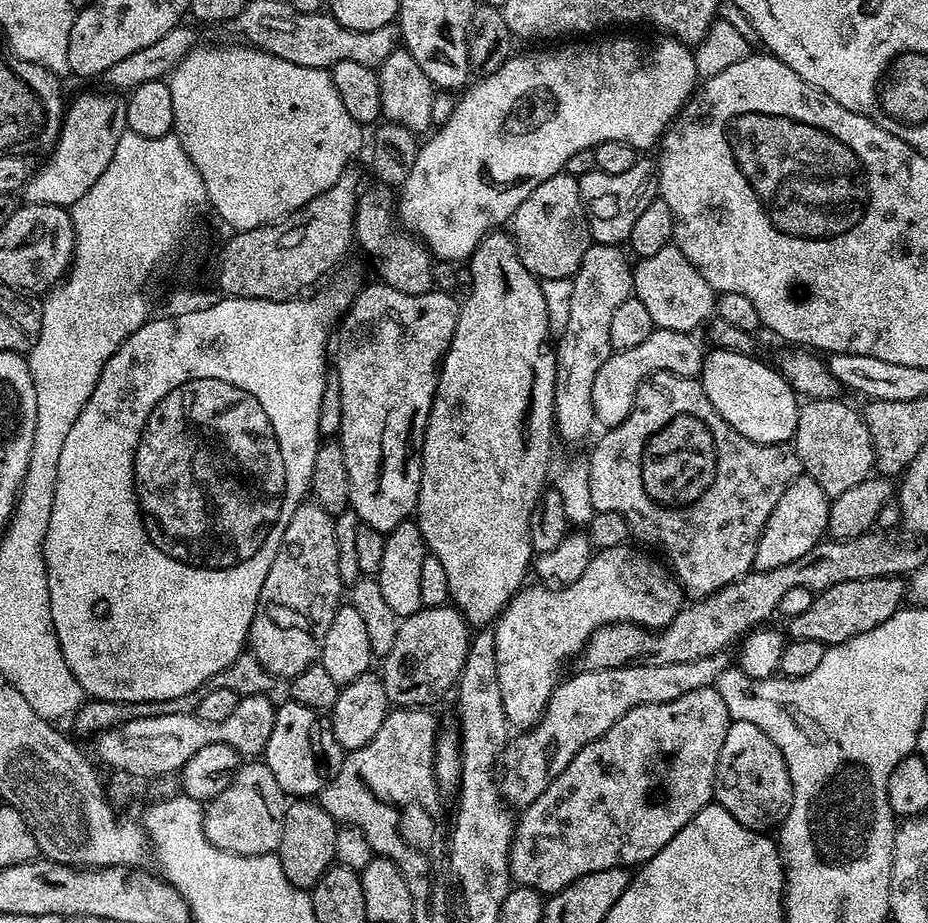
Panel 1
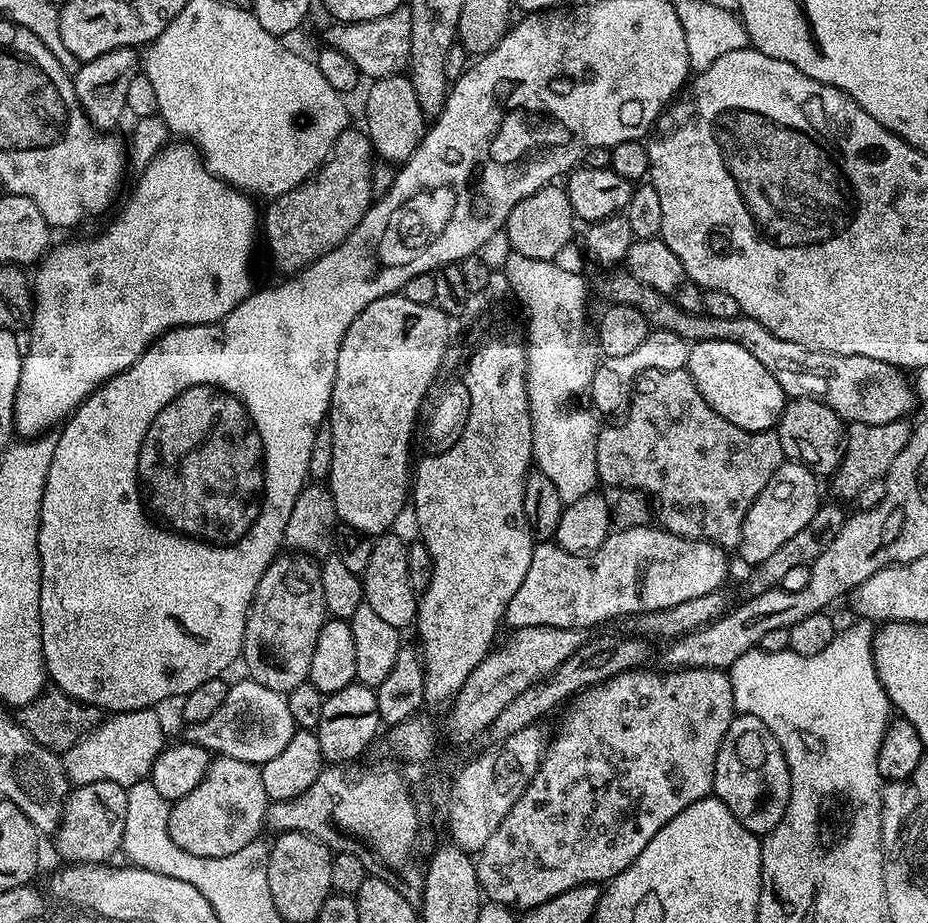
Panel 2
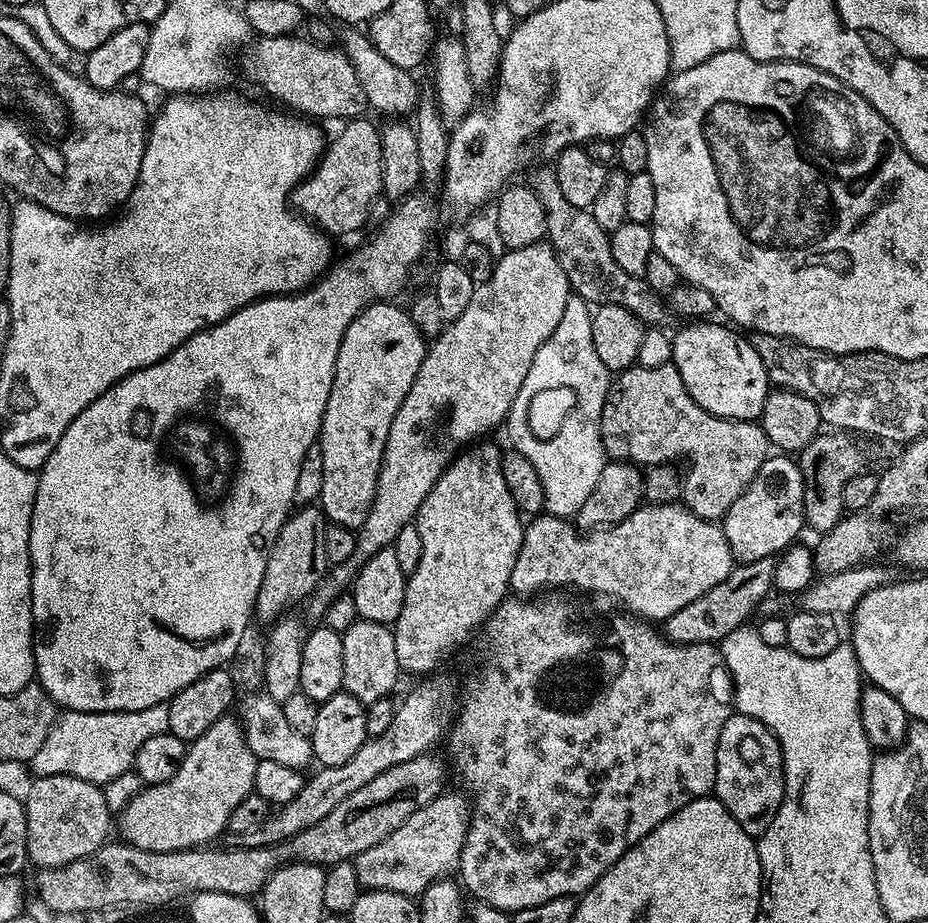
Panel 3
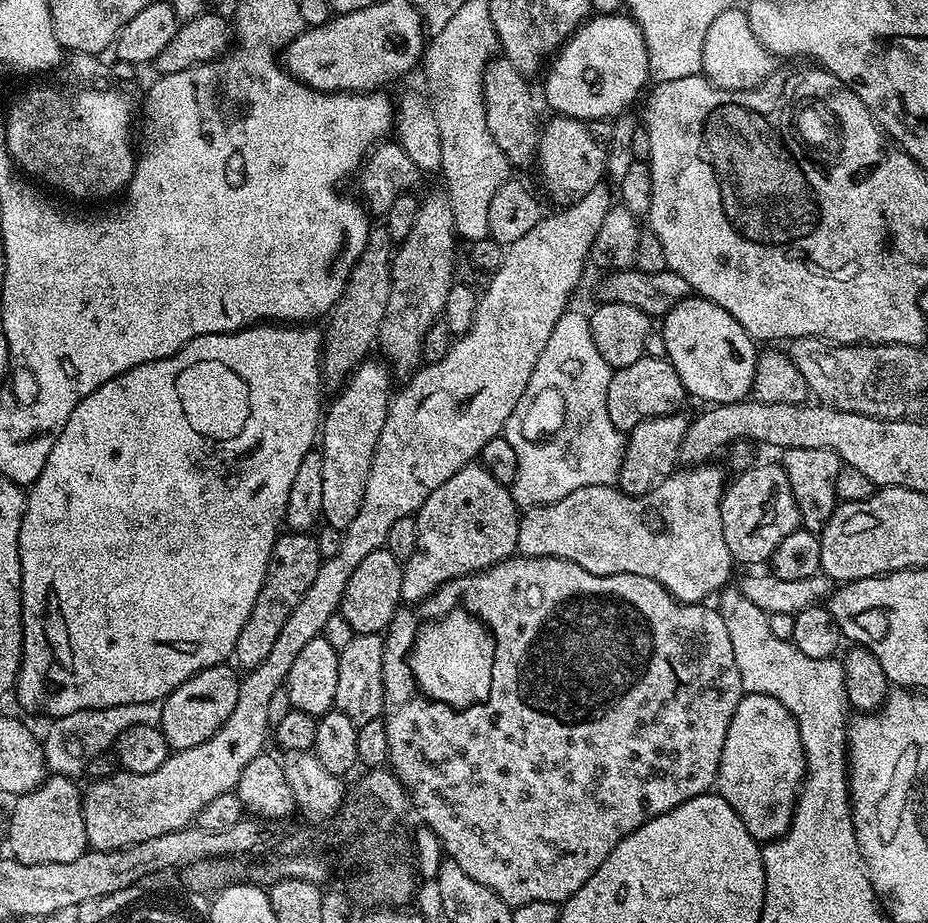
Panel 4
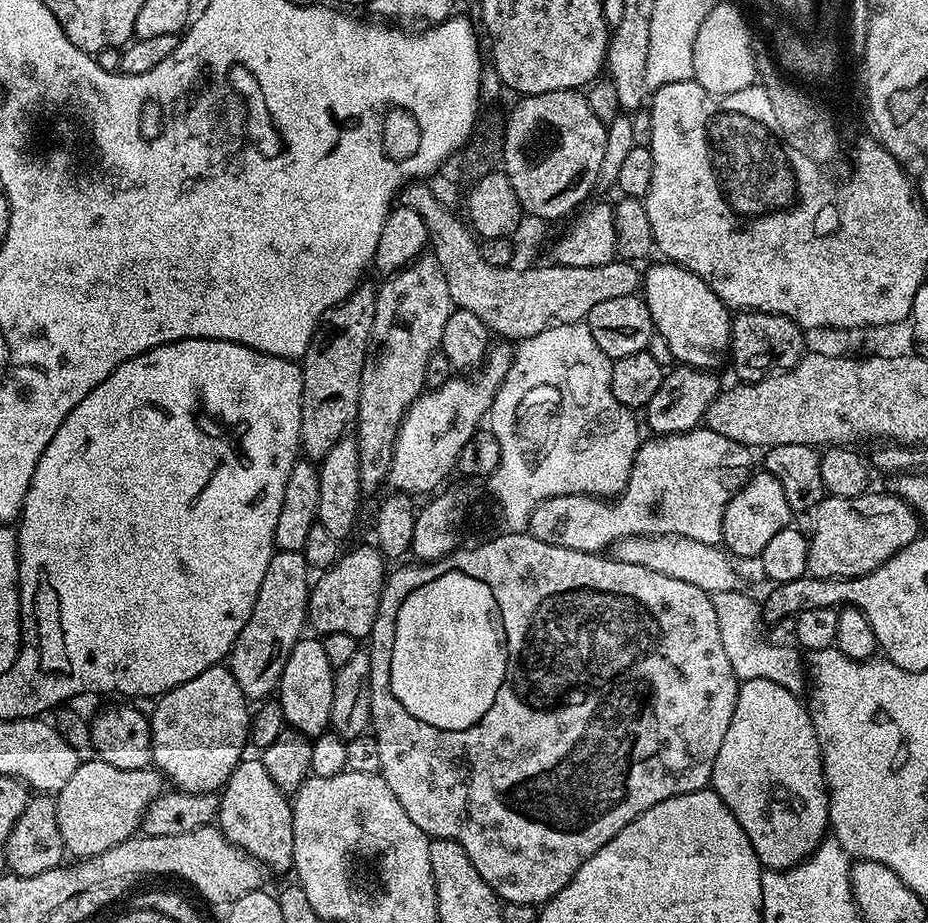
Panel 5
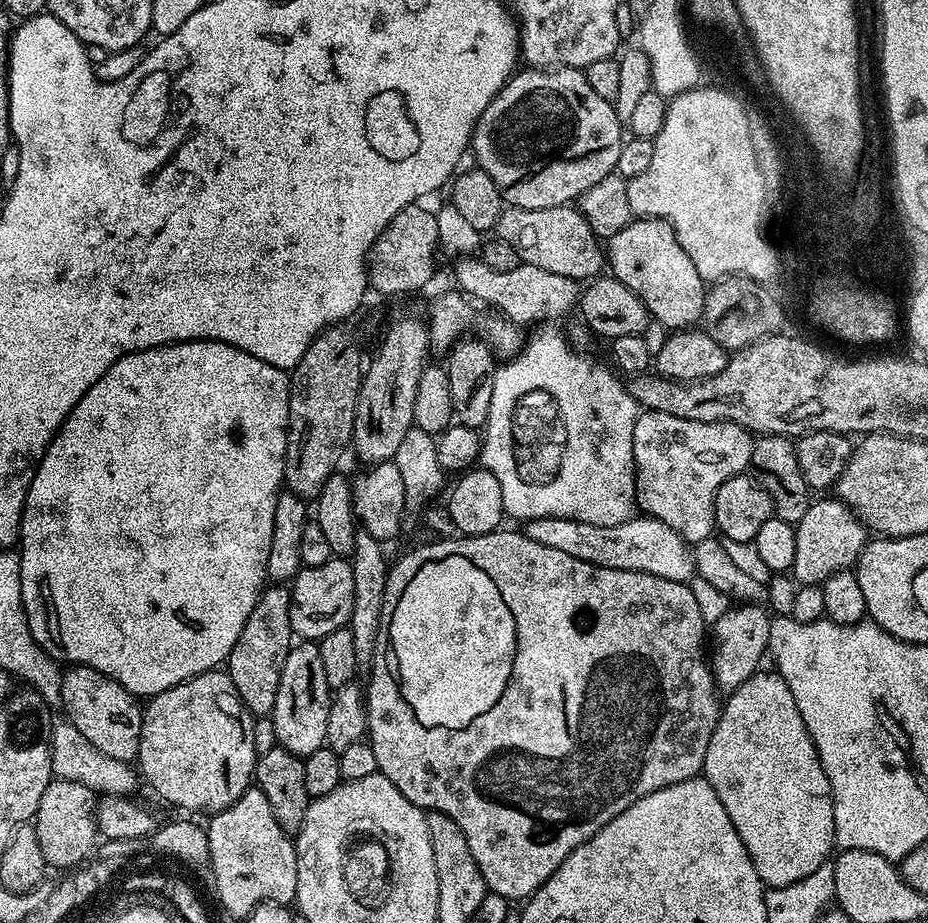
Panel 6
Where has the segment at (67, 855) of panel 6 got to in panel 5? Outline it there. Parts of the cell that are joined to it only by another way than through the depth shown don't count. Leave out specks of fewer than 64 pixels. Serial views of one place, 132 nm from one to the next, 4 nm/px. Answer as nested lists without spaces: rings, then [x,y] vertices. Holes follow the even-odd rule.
[[[88,759],[80,763],[78,770],[70,774],[66,786],[54,796],[64,851],[71,855],[73,852],[76,858],[102,854],[102,850],[110,850],[110,846],[118,846],[118,842],[137,835],[150,802],[157,800],[166,788],[164,777],[155,767],[118,770],[118,766],[110,766],[110,762]]]

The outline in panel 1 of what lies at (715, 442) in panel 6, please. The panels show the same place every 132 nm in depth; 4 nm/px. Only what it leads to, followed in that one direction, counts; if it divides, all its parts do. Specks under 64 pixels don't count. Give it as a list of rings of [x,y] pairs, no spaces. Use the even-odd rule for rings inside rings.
[[[632,547],[601,548],[593,555],[586,570],[582,570],[582,578],[578,578],[578,582],[567,586],[525,586],[508,601],[504,611],[500,613],[494,624],[498,690],[502,690],[502,706],[513,729],[527,730],[540,721],[553,690],[562,679],[560,667],[580,653],[584,649],[584,643],[602,625],[638,624],[642,628],[659,630],[665,628],[680,612],[686,600],[680,581],[659,559],[651,560],[647,551]]]

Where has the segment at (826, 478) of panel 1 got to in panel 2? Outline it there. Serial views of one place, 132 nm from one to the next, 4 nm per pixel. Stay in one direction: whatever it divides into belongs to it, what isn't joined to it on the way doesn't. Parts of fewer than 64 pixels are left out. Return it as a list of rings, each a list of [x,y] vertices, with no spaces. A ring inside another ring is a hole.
[[[810,398],[789,399],[774,430],[782,442],[785,461],[806,466],[820,478],[831,477],[839,466],[846,424],[830,406]]]

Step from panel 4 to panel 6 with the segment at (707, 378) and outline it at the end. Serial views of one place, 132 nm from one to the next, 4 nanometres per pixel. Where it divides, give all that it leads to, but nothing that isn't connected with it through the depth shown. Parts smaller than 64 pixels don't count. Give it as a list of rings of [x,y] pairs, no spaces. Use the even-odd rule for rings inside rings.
[[[633,219],[606,244],[606,264],[648,308],[648,315],[665,330],[688,330],[704,315],[706,281],[694,270],[690,254],[682,250],[676,231],[666,220]]]

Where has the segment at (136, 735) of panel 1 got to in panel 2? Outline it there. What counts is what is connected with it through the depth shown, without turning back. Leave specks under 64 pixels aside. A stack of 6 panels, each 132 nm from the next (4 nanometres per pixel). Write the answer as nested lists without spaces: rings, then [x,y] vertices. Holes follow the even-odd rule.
[[[243,678],[233,683],[226,694],[226,702],[210,718],[191,725],[187,729],[187,743],[197,744],[210,754],[219,754],[238,758],[242,762],[250,762],[263,766],[270,758],[278,758],[297,732],[296,723],[290,714],[288,697],[285,693],[275,692],[262,686],[257,680]]]

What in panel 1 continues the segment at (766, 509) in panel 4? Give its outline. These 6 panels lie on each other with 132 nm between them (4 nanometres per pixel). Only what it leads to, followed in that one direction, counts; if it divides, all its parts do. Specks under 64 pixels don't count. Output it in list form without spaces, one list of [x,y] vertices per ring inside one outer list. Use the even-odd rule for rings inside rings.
[[[803,474],[797,476],[793,484],[786,486],[786,494],[778,498],[778,506],[774,506],[758,538],[758,546],[752,563],[753,569],[757,572],[774,570],[814,550],[814,546],[825,539],[828,530],[829,503],[830,497],[824,493],[822,486],[818,486],[818,482],[814,482],[814,478]]]

